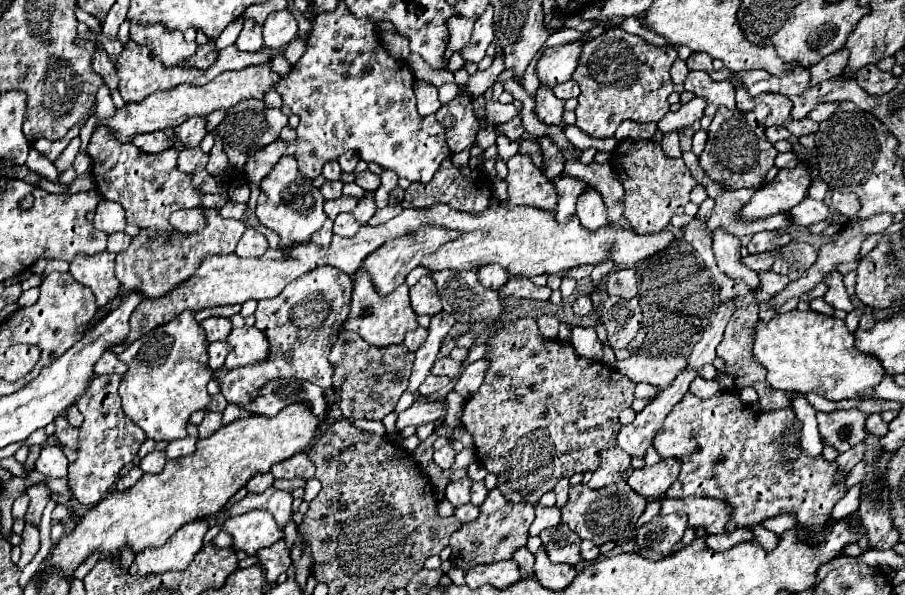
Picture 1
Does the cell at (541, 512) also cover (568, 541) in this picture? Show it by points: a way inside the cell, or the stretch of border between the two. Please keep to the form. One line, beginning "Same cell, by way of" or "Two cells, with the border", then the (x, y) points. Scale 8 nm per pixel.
Two cells, with the border (540, 536), (540, 533), (544, 529), (547, 529), (548, 527), (555, 527), (556, 525), (558, 525), (558, 523), (561, 522)

